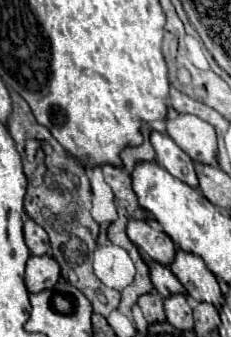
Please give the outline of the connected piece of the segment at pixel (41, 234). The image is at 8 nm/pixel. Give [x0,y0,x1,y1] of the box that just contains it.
[24,219,50,255]

